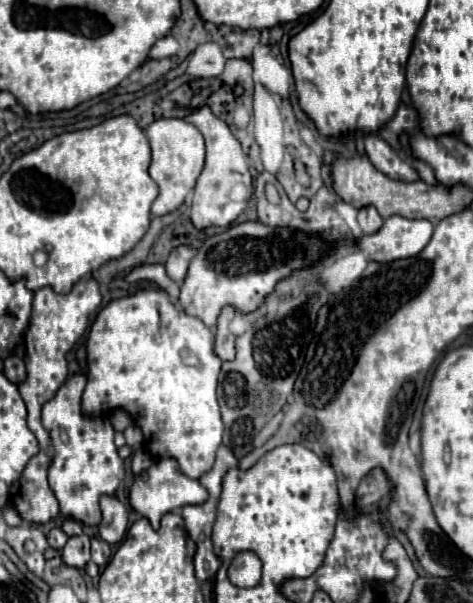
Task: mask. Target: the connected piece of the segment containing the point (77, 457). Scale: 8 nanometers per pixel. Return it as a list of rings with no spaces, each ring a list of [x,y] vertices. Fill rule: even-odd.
[[[75,374],[69,378],[53,400],[43,406],[43,426],[51,436],[55,458],[49,468],[49,484],[59,500],[59,512],[65,518],[73,518],[87,526],[101,522],[99,496],[113,494],[125,476],[123,460],[113,444],[115,430],[109,418],[85,418],[81,412],[81,392],[85,388],[85,376]]]

